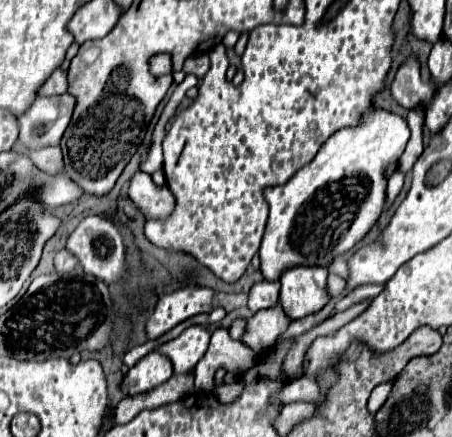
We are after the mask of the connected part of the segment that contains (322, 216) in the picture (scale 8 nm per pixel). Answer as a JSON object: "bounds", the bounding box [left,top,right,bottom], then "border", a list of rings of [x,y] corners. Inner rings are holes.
{"bounds":[260,107,410,281],"border":[[[372,107],[364,113],[362,123],[354,129],[342,129],[334,133],[318,151],[318,155],[302,167],[286,185],[268,187],[266,201],[270,205],[270,215],[260,247],[260,273],[266,281],[278,281],[280,273],[298,265],[322,265],[328,267],[334,257],[344,255],[356,243],[360,243],[368,231],[378,221],[384,201],[386,201],[386,179],[382,171],[400,159],[410,139],[406,119]]]}

